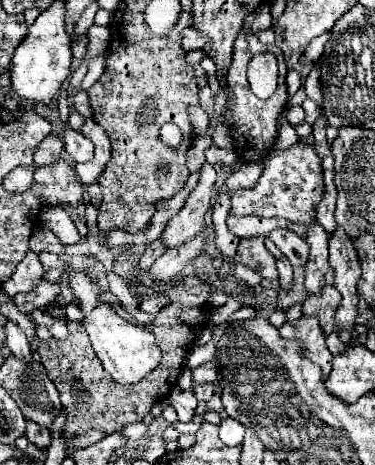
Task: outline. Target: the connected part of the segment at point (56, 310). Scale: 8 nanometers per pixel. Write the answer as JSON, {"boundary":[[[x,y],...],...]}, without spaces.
{"boundary":[[[195,275],[185,277],[183,281],[167,287],[167,285],[143,285],[135,277],[131,279],[131,289],[135,297],[169,297],[171,303],[159,311],[161,321],[155,319],[147,325],[141,325],[145,331],[151,331],[157,337],[157,345],[161,349],[161,361],[155,371],[151,371],[143,381],[137,385],[119,385],[111,377],[105,375],[101,361],[95,357],[91,345],[87,343],[87,333],[77,321],[69,321],[65,317],[65,307],[63,305],[51,305],[45,307],[45,313],[49,313],[55,319],[63,319],[69,329],[69,337],[63,341],[39,340],[39,355],[41,363],[47,369],[47,375],[53,379],[61,393],[61,405],[65,409],[65,429],[63,429],[63,439],[67,447],[73,449],[85,449],[103,437],[111,435],[113,431],[121,429],[127,423],[143,419],[149,411],[151,405],[163,401],[167,393],[177,385],[181,367],[187,359],[189,349],[195,345],[197,335],[205,329],[209,321],[209,295],[211,287],[199,281]]]}

